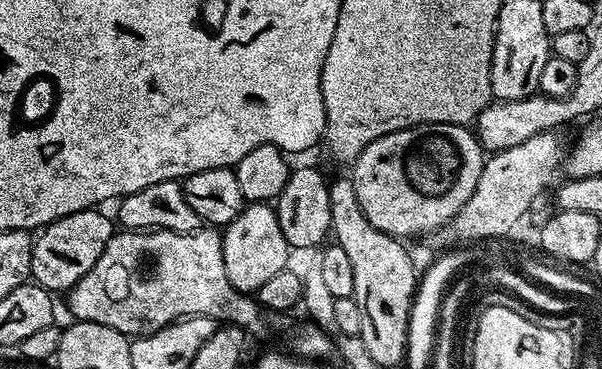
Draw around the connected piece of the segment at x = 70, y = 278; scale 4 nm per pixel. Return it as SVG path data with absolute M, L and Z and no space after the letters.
M86 208L84 212L55 220L34 237L30 279L52 294L66 293L74 284L81 282L89 270L93 270L93 262L101 258L112 235L111 220L103 210Z

